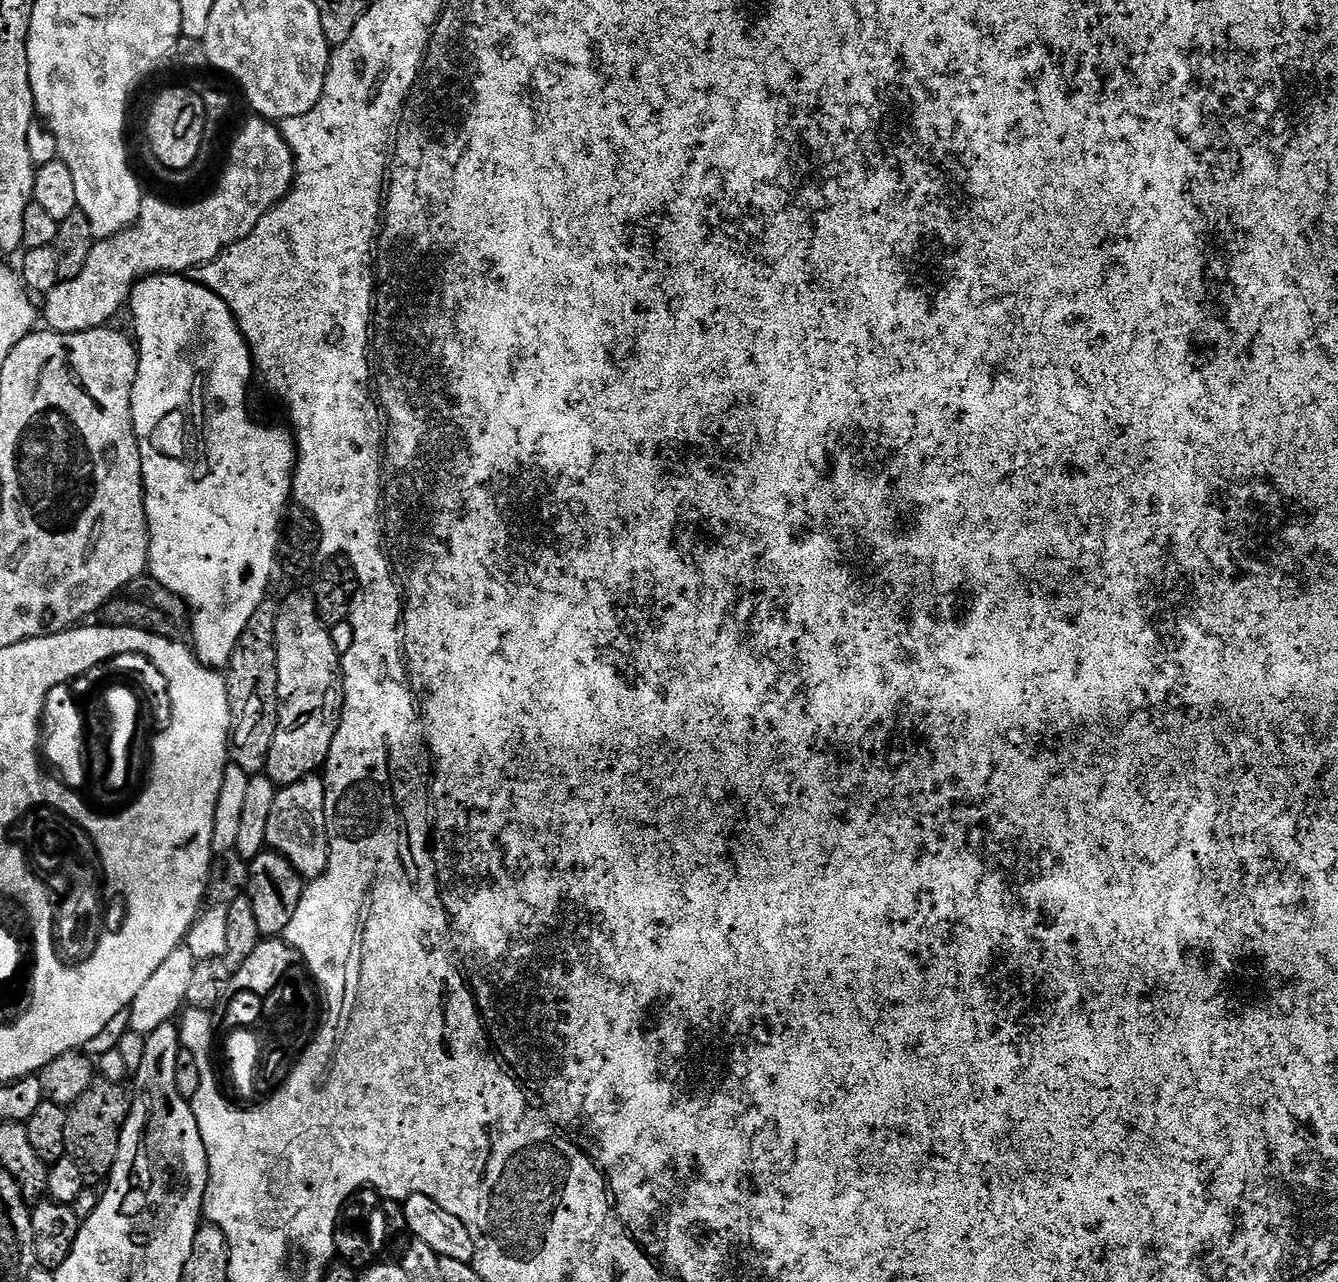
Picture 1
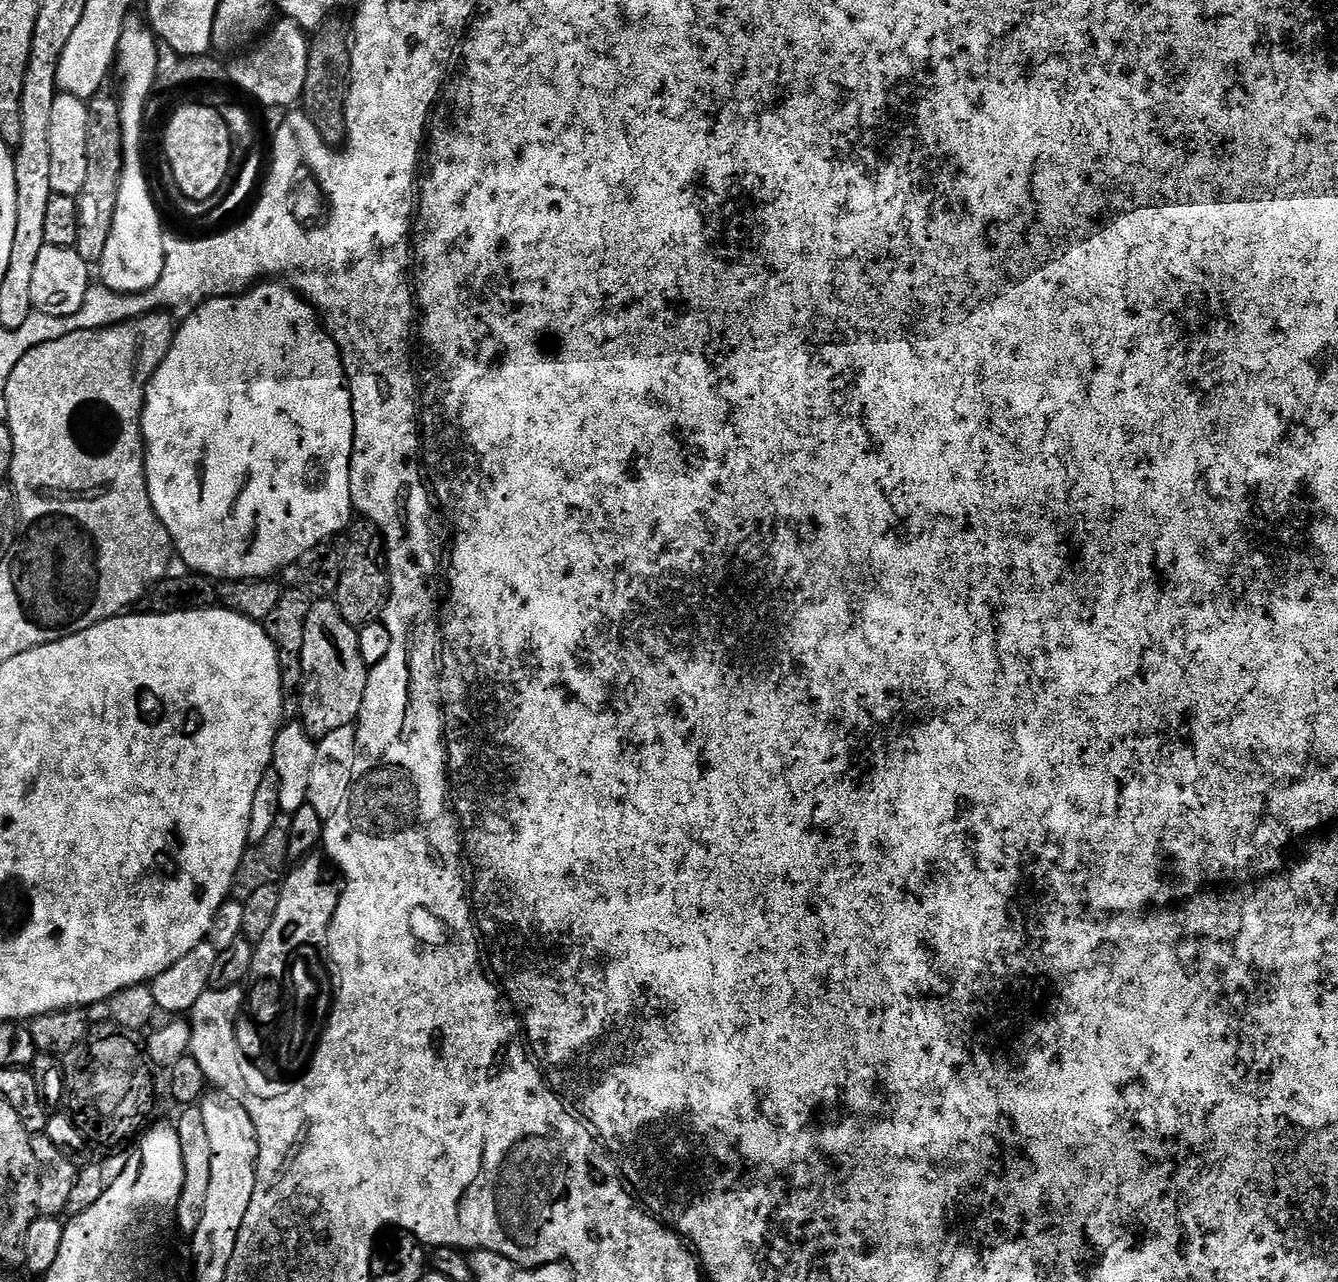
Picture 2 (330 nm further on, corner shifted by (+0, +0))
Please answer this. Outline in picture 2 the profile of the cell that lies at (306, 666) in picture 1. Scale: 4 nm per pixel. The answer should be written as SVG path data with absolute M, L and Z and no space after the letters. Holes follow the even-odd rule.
M316 598L309 603L300 661L304 678L298 692L298 720L309 736L319 738L334 734L334 730L342 730L342 726L355 725L360 718L370 668L362 660L357 629L342 618L335 599Z

